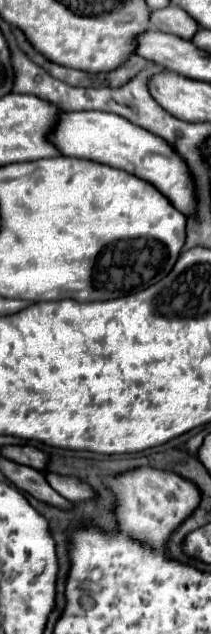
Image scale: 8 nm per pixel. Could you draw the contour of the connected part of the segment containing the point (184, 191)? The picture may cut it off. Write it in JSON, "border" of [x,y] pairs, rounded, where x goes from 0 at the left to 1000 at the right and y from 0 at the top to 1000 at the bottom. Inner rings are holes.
{"border":[[[483,175],[284,178],[275,197],[256,197],[256,203],[237,207],[227,222],[246,222],[246,229],[275,232],[275,238],[313,248],[464,254],[464,257],[607,270],[720,289],[872,339],[900,339],[900,330],[919,330],[910,282],[891,276],[882,257],[787,229],[787,222],[768,222],[758,216],[730,216],[720,210],[692,210],[692,203],[597,191],[569,181],[540,185],[531,178],[483,178]]]}

